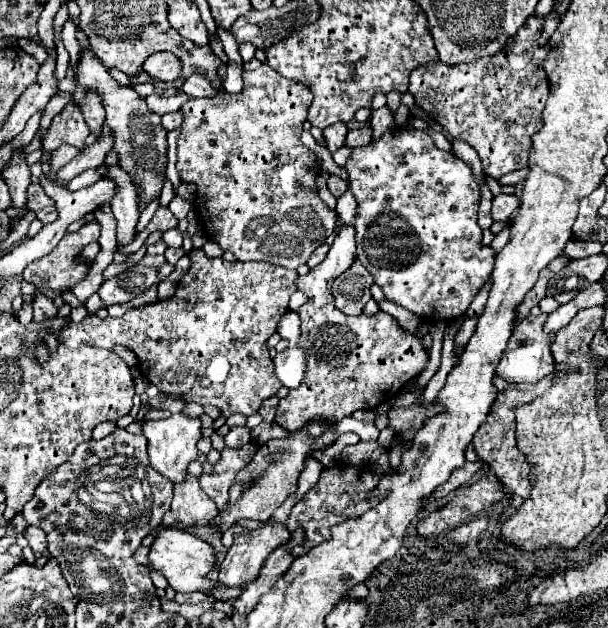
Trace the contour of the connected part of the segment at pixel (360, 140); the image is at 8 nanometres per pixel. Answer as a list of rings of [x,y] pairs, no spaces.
[[[364,126],[364,128],[360,128],[360,130],[350,130],[350,132],[346,134],[344,146],[352,146],[352,148],[356,148],[356,146],[366,146],[366,144],[370,144],[370,140],[372,140],[372,130],[370,130],[368,126]]]

